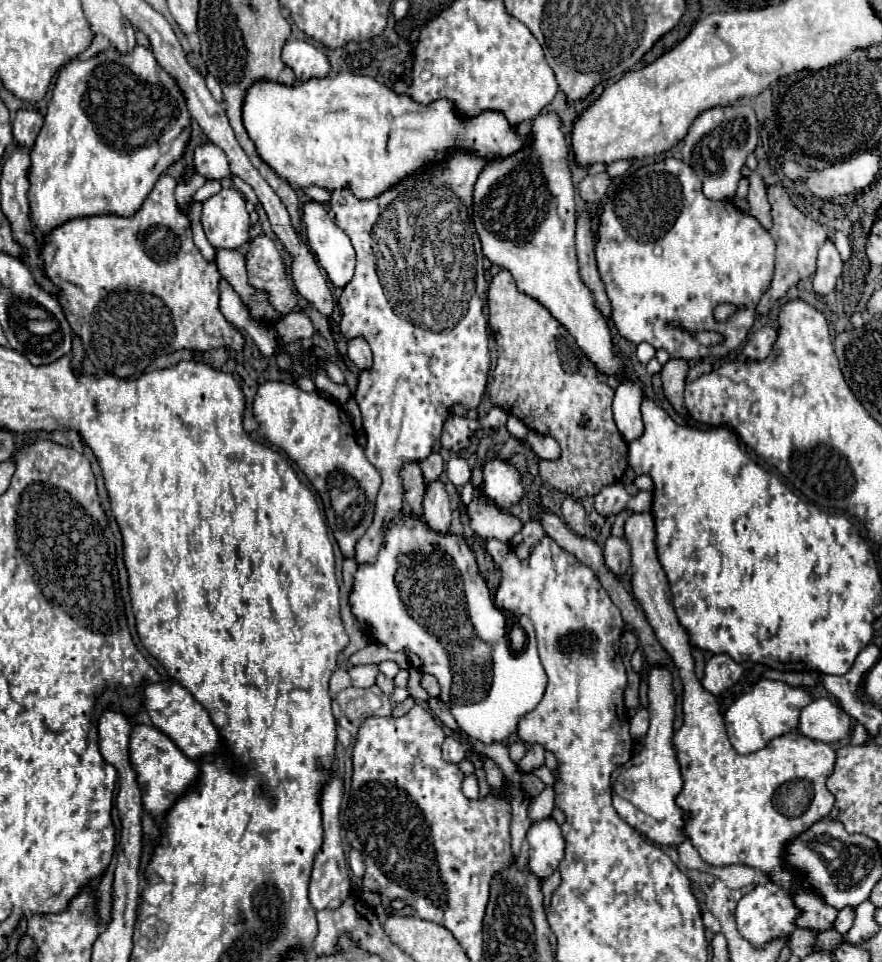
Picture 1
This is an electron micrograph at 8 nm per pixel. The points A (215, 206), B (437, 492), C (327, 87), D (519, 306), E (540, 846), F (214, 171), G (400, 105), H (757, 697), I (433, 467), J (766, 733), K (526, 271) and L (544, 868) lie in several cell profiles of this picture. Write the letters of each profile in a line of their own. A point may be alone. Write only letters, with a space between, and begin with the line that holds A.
A
B
C G
D
E L
F
H J
I
K

